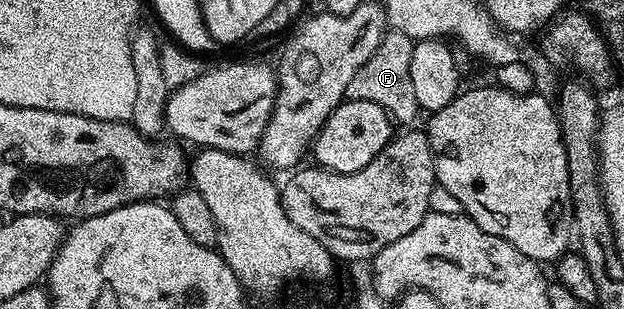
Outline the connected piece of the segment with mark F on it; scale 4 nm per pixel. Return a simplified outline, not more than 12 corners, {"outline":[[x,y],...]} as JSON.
{"outline":[[391,29],[346,98],[372,100],[417,123],[413,39]]}

